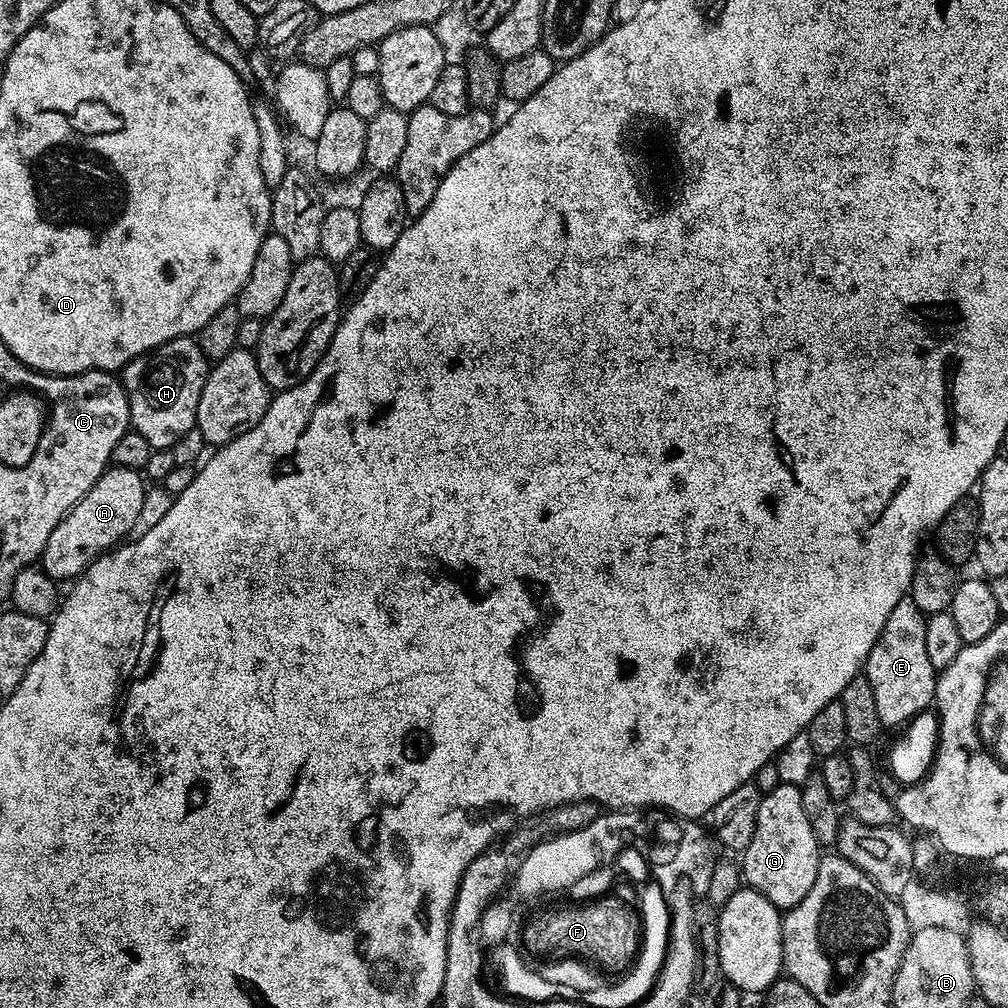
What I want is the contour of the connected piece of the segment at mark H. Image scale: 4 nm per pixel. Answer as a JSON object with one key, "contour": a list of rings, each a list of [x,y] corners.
{"contour":[[[179,336],[162,346],[153,348],[151,352],[143,352],[138,358],[134,358],[122,369],[122,383],[124,392],[128,395],[128,418],[131,427],[146,442],[150,442],[152,449],[167,448],[182,438],[190,429],[196,427],[196,411],[198,410],[198,398],[202,398],[202,386],[208,377],[210,361],[202,354],[202,350],[192,336]]]}

